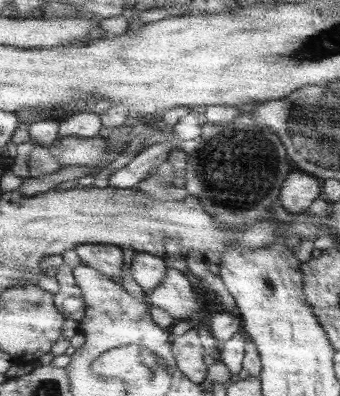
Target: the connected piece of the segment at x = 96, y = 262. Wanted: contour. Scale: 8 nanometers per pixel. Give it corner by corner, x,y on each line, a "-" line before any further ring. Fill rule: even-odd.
85,245
75,249
87,267
99,269
101,273
109,275
113,281
121,281
121,273
125,269
123,263
123,249
111,245

